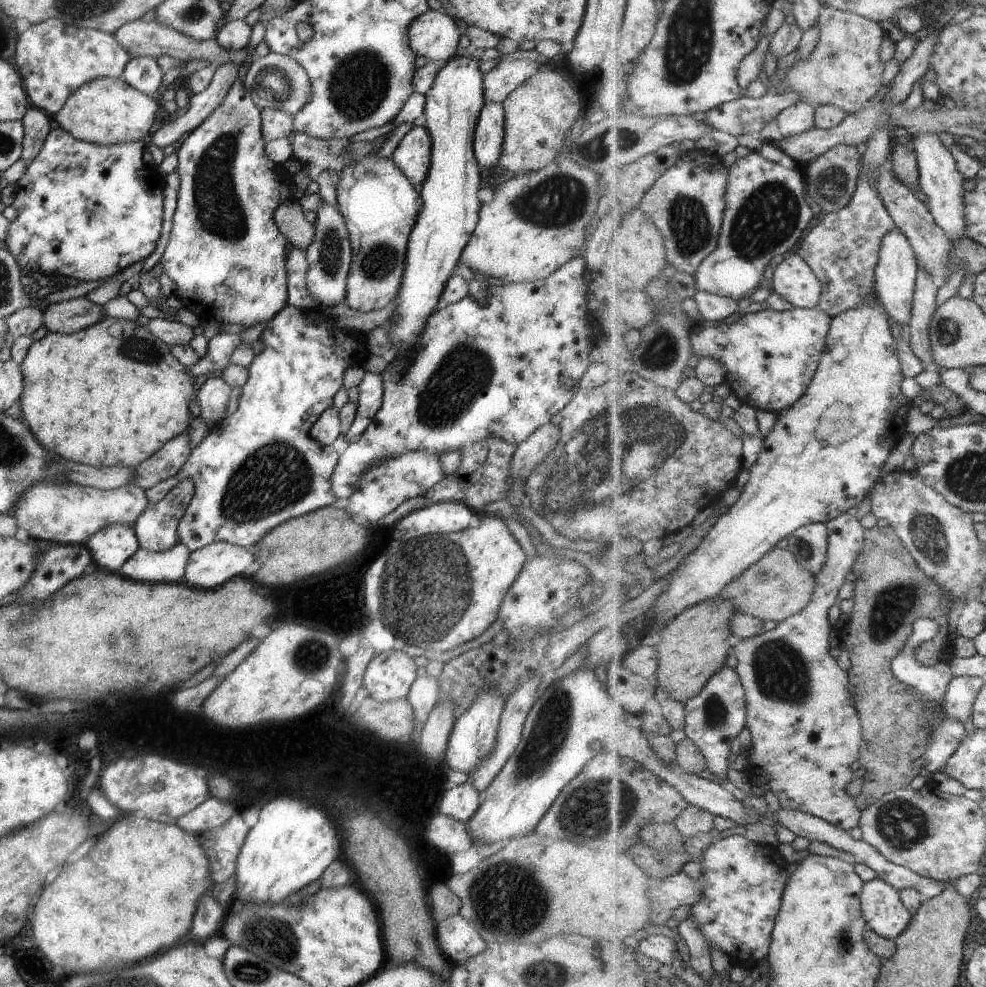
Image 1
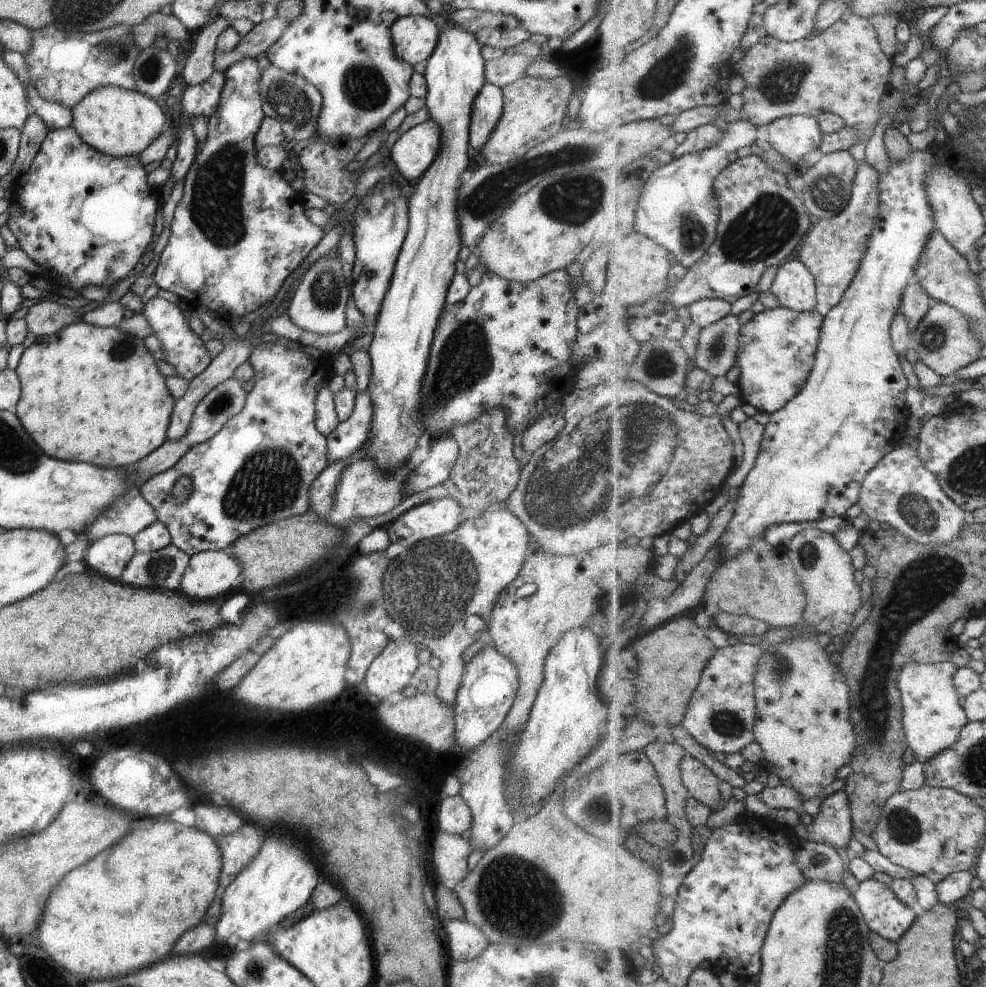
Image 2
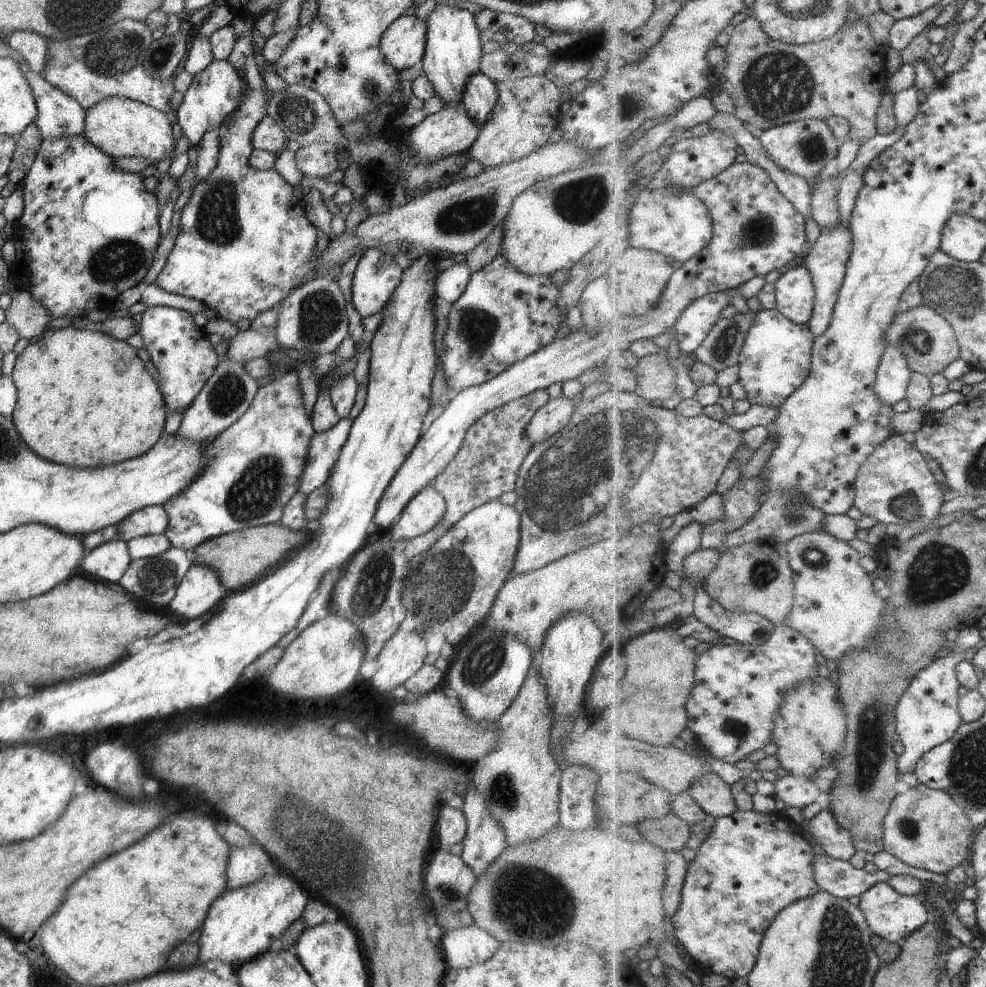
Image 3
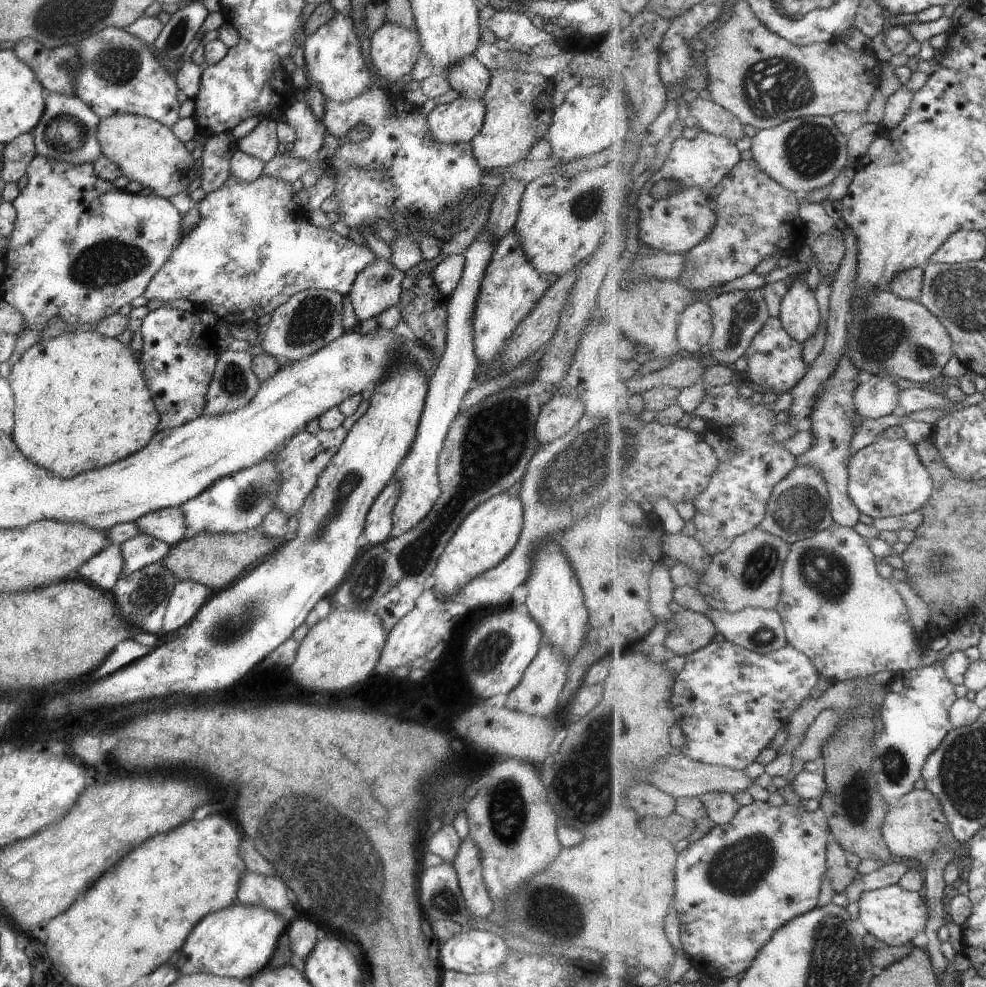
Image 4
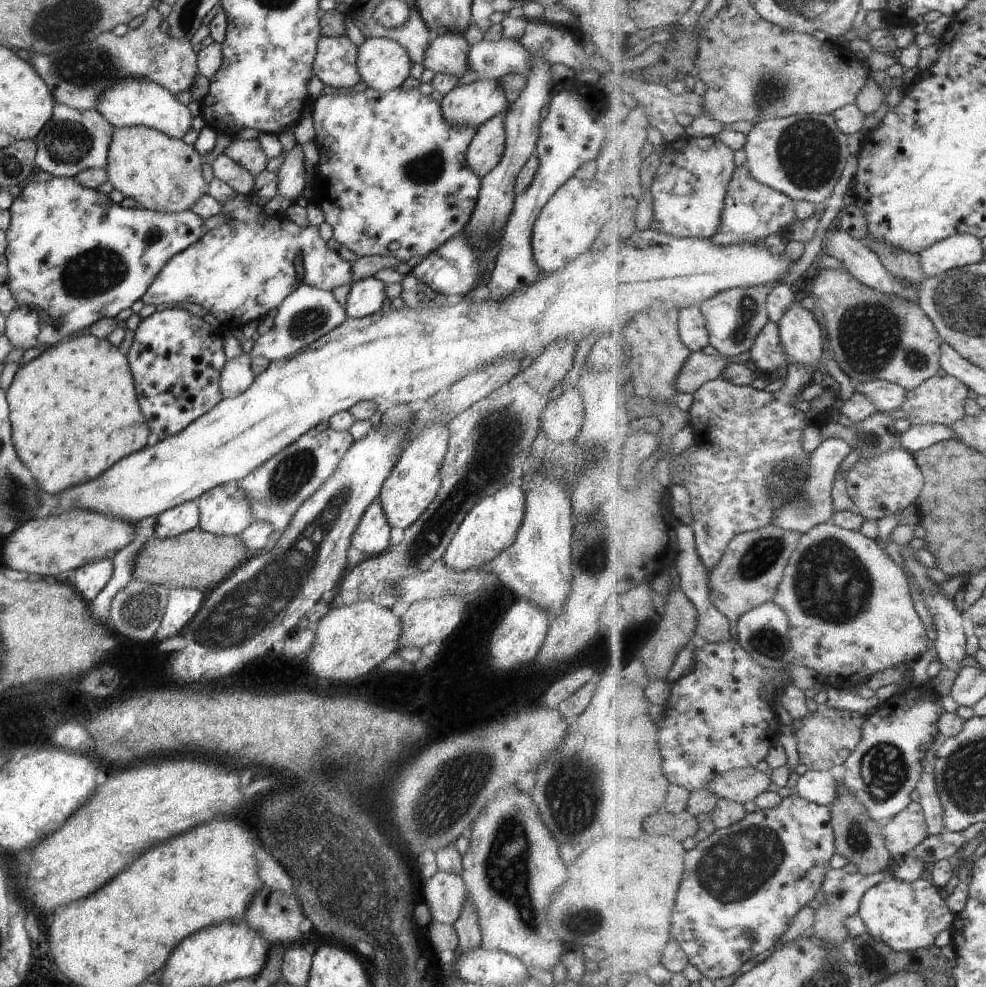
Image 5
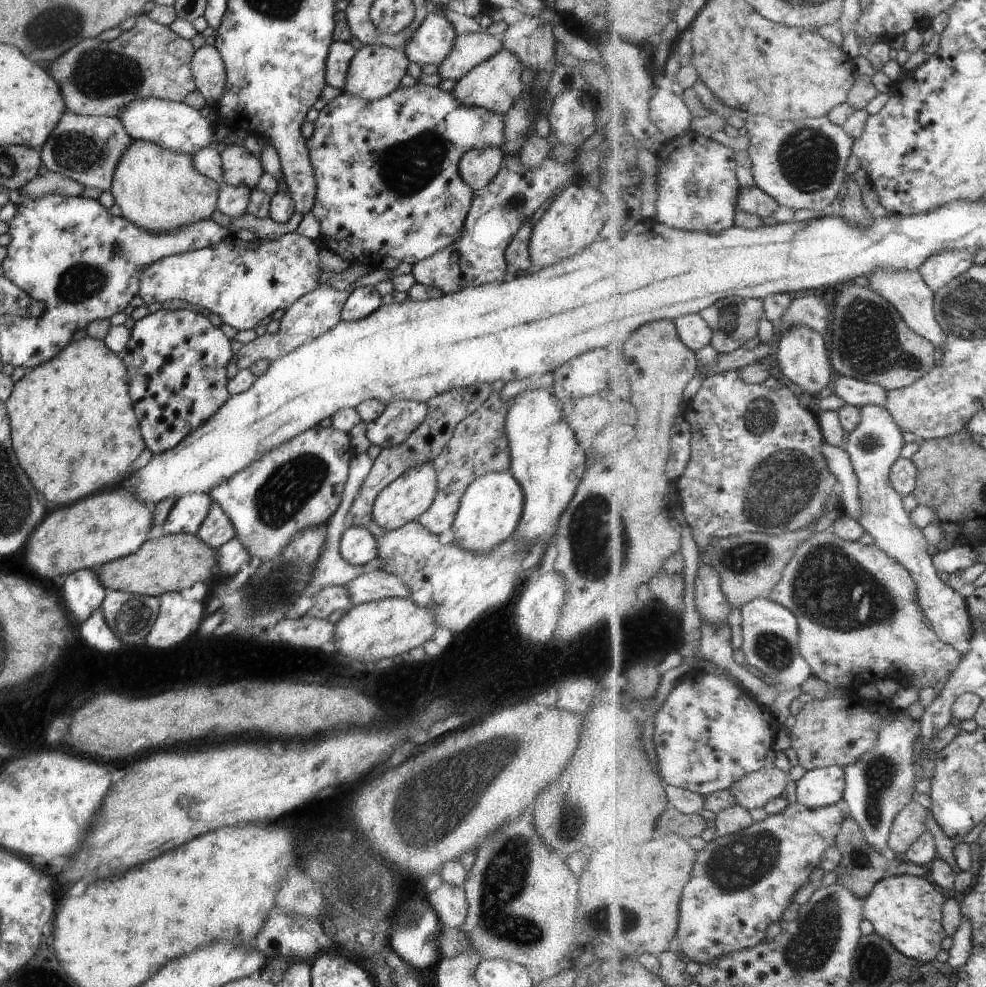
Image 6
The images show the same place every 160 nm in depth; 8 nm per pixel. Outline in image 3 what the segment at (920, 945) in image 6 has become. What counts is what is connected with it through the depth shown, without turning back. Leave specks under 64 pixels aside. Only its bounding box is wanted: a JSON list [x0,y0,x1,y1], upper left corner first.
[859,882,932,943]

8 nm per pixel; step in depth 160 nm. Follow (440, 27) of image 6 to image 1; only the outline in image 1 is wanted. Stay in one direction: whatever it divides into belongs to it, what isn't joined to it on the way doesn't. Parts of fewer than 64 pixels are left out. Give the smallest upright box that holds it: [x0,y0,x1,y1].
[471,101,504,168]

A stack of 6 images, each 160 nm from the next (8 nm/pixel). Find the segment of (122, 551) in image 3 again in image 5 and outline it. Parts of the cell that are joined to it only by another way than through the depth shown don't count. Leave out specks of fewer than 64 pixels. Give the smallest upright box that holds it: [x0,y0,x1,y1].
[67,557,112,601]

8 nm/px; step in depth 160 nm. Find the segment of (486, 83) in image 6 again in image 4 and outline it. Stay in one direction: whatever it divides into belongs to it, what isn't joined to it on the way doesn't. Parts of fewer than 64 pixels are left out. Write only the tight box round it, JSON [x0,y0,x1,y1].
[426,96,486,143]

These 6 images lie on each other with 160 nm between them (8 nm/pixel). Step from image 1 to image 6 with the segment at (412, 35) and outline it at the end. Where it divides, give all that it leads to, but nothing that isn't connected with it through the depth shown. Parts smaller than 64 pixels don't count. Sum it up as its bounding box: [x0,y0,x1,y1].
[342,45,410,100]

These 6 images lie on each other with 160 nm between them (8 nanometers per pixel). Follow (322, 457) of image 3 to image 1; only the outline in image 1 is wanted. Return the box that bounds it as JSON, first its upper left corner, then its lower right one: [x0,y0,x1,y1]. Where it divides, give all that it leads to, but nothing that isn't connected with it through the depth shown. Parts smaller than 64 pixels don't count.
[330,372,383,454]

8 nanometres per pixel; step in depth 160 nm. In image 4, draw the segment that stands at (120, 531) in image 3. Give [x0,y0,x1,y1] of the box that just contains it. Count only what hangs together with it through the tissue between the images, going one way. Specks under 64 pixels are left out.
[134,507,184,545]

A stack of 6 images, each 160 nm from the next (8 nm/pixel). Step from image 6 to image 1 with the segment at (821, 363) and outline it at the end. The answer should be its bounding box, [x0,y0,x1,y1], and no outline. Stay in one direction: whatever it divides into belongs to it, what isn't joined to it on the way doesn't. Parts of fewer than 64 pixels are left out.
[772,254,822,309]

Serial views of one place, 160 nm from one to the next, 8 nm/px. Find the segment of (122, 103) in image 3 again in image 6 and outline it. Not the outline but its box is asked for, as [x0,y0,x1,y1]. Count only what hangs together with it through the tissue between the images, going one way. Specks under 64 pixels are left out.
[108,139,220,233]

